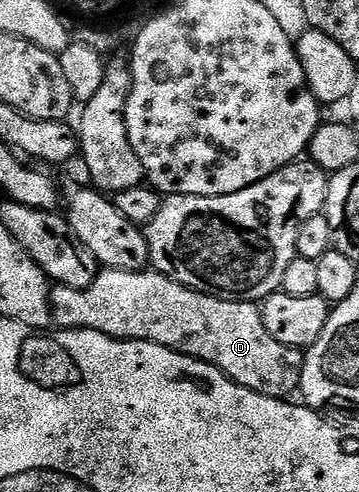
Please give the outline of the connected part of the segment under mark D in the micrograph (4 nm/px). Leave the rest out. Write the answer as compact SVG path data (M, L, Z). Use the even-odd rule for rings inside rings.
M100 268L97 279L84 289L56 284L51 289L51 320L60 329L92 329L122 341L148 341L169 347L181 355L189 355L217 367L229 380L266 397L290 398L291 392L299 389L303 378L304 350L277 343L277 339L269 335L256 302L226 301L205 295L169 279L164 273Z

